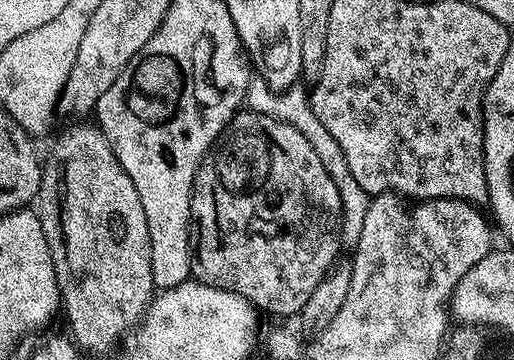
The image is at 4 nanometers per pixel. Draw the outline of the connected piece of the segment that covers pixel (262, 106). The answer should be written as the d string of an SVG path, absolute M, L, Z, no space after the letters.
M253 79L247 88L245 105L252 113L269 115L273 119L297 127L297 131L301 131L301 135L305 135L305 139L309 139L309 147L313 147L313 151L317 151L321 163L325 163L325 171L329 171L333 183L337 183L337 191L341 195L343 204L343 221L339 224L339 239L344 246L351 247L361 239L361 223L365 223L365 211L369 211L371 197L365 191L365 187L361 187L361 183L357 183L357 179L353 179L353 175L349 171L349 163L345 163L345 155L341 155L341 147L337 147L337 139L333 139L333 135L329 135L329 131L325 131L321 119L317 119L317 115L313 111L308 90L306 88L303 90L302 87L304 88L302 84L296 83L289 89L276 91L266 81Z

